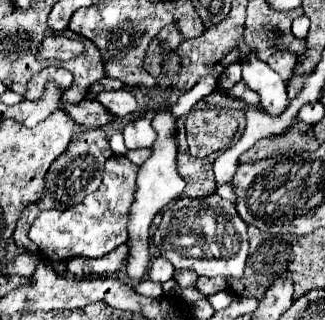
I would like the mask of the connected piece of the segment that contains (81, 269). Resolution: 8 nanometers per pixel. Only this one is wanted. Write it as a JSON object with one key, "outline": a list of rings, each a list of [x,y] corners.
{"outline":[[[121,244],[101,258],[73,258],[73,260],[69,260],[67,272],[71,272],[75,278],[109,276],[109,274],[117,272],[125,260],[127,260],[127,244]]]}

